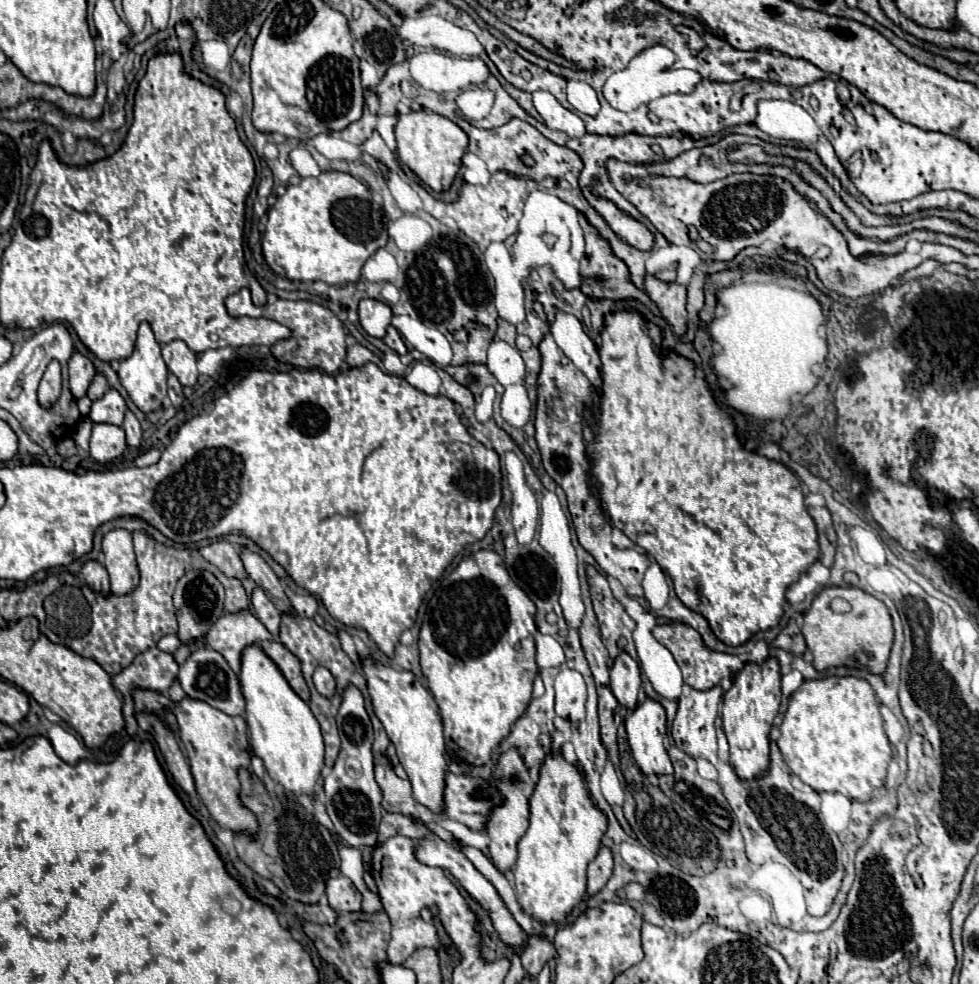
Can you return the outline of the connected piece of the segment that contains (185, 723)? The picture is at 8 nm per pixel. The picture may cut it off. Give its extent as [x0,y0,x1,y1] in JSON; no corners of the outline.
[172,698,258,832]

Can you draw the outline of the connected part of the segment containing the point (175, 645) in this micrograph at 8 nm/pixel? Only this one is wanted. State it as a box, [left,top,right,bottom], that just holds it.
[158,634,182,652]

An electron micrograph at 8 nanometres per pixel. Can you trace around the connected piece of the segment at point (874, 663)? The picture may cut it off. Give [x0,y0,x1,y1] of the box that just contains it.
[802,586,892,672]

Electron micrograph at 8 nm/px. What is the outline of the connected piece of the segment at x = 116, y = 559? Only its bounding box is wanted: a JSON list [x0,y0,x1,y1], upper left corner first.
[102,528,138,594]

